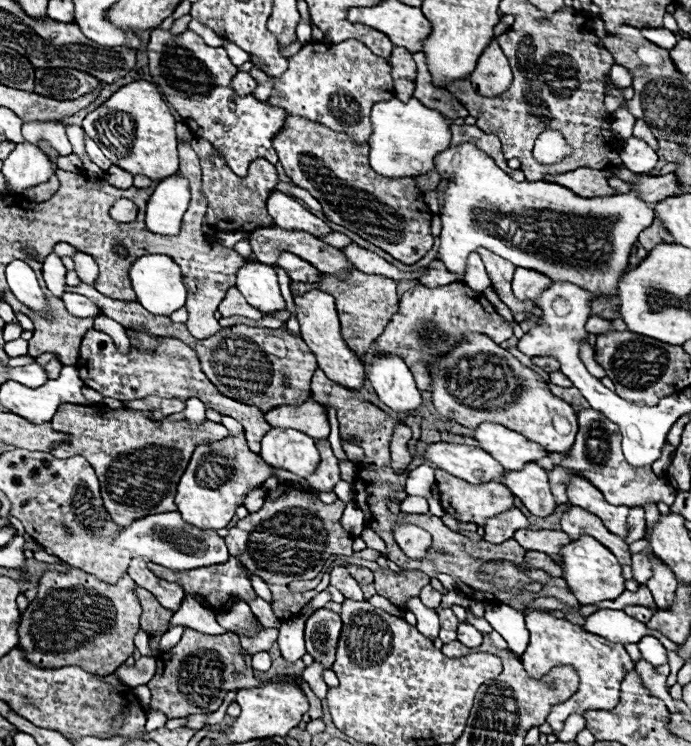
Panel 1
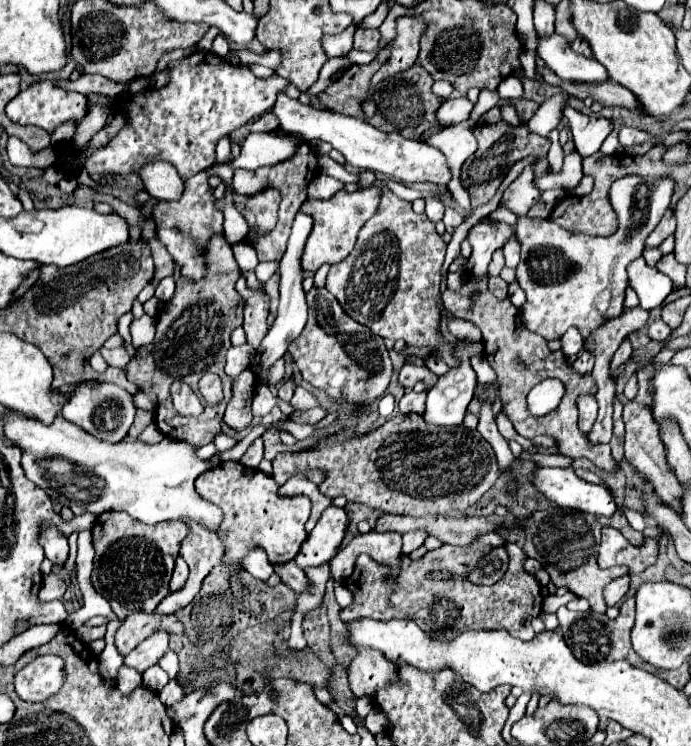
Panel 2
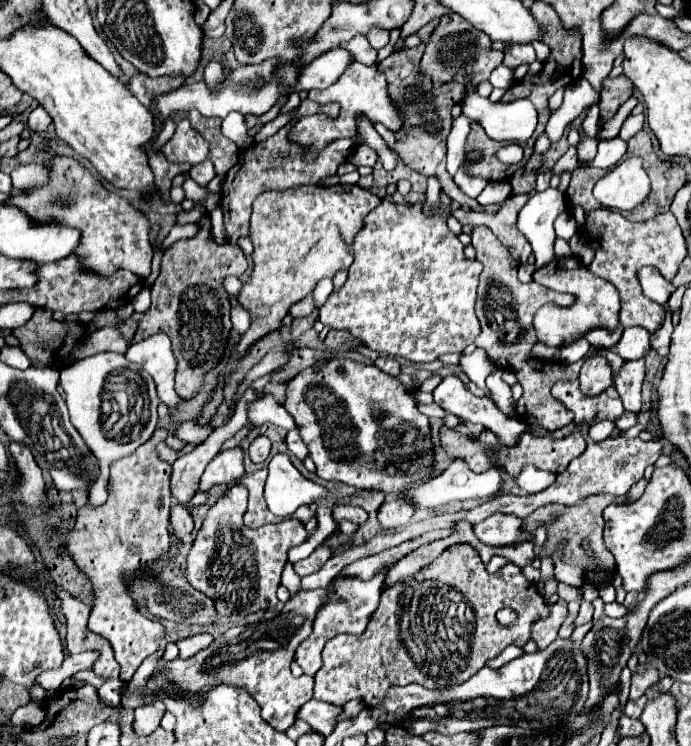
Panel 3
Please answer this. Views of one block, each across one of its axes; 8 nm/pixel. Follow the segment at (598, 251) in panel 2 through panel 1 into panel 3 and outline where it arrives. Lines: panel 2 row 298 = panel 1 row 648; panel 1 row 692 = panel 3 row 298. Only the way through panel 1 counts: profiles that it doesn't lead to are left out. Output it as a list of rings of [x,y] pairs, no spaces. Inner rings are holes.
[[[574,256],[570,258],[560,258],[560,260],[552,260],[552,264],[546,264],[544,268],[534,272],[534,282],[556,290],[556,292],[570,292],[574,294],[574,304],[568,308],[558,308],[554,304],[546,304],[544,308],[540,308],[534,316],[534,330],[538,334],[538,340],[546,346],[568,346],[572,342],[576,342],[578,338],[584,336],[584,332],[592,330],[592,328],[608,328],[608,330],[616,330],[618,328],[618,312],[620,312],[620,298],[616,288],[602,280],[596,278],[594,274],[588,272],[588,268],[576,260]]]

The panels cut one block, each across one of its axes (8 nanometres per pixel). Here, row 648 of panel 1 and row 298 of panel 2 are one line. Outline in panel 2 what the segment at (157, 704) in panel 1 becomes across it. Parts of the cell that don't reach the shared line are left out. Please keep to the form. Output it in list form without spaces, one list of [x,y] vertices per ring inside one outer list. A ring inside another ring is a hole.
[[[222,234],[214,236],[208,242],[208,248],[204,248],[204,260],[206,260],[206,274],[198,282],[178,278],[176,294],[160,308],[154,344],[138,348],[132,362],[126,366],[126,374],[130,382],[138,384],[142,392],[154,392],[158,396],[158,410],[156,410],[158,428],[166,436],[186,440],[194,446],[210,444],[214,436],[220,432],[220,422],[226,402],[222,400],[218,406],[204,410],[204,414],[196,418],[180,416],[170,398],[170,384],[176,378],[190,376],[196,372],[214,372],[222,378],[226,392],[230,378],[224,372],[224,356],[230,348],[232,330],[242,326],[242,310],[244,310],[244,300],[234,288],[240,276],[240,268],[232,256],[230,244],[224,240]]]

